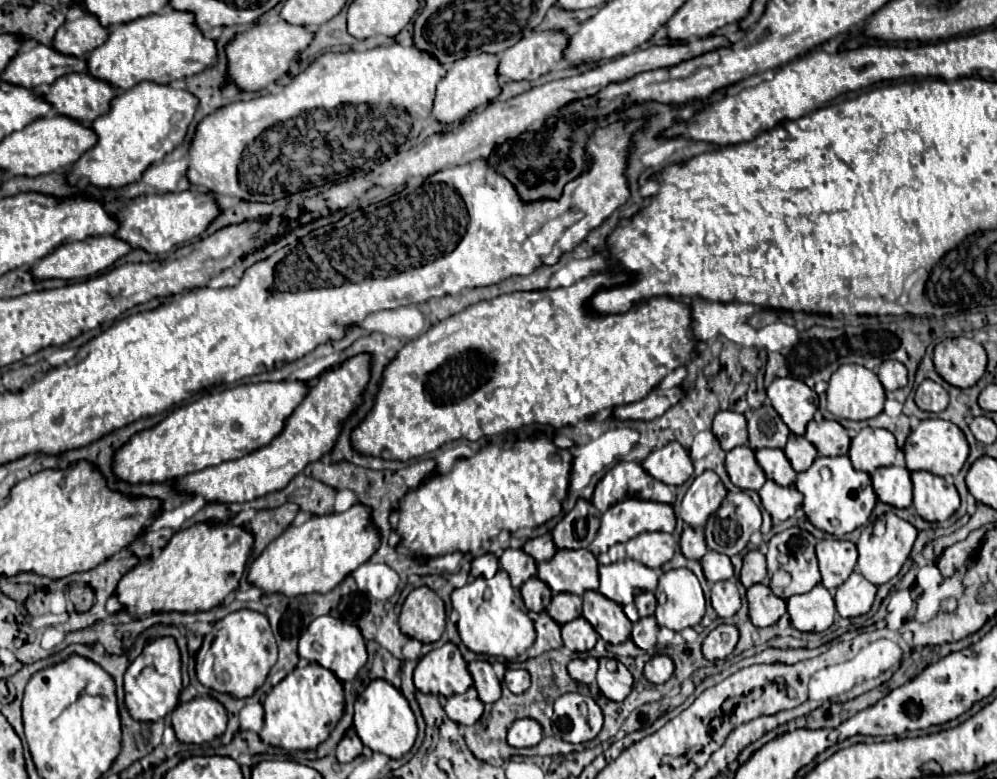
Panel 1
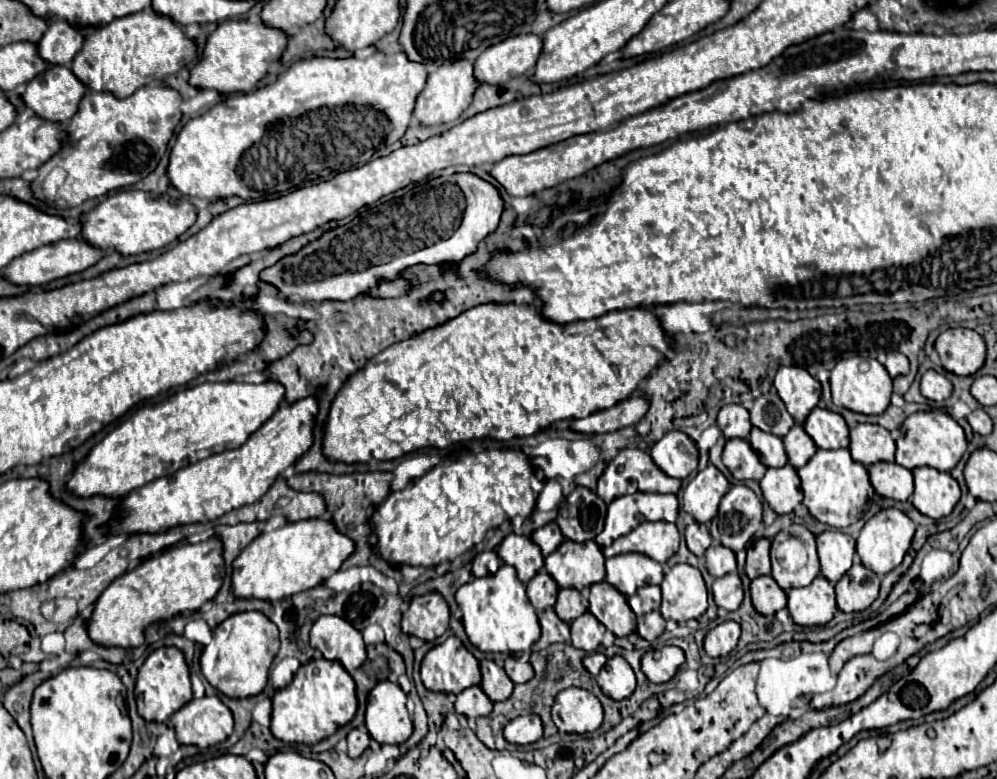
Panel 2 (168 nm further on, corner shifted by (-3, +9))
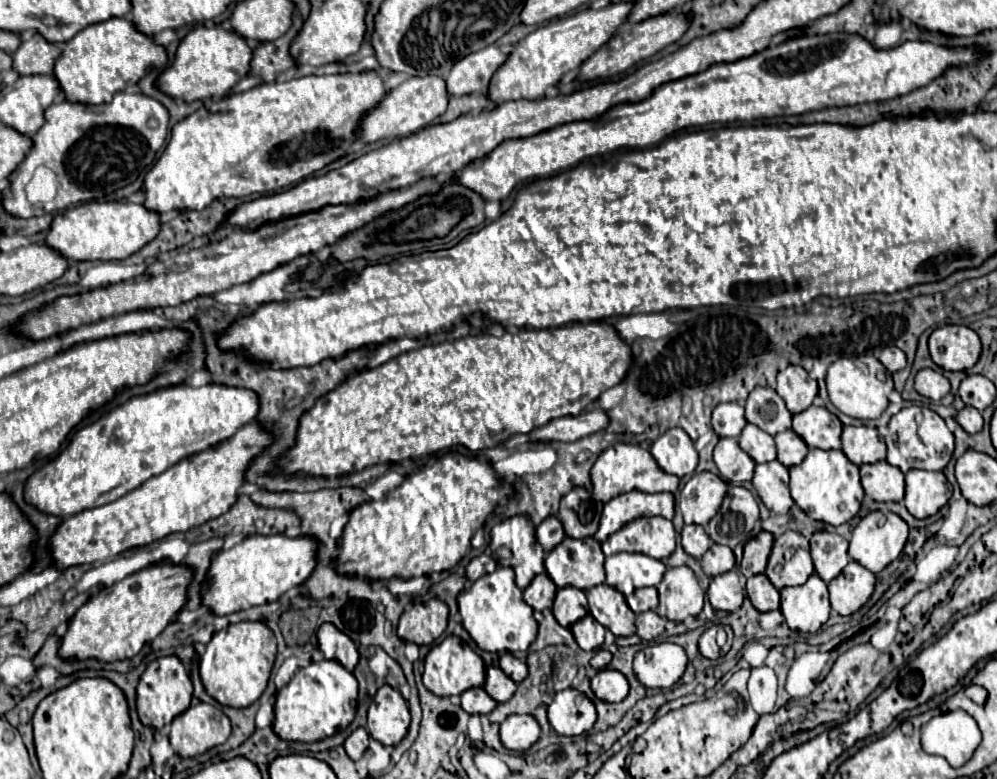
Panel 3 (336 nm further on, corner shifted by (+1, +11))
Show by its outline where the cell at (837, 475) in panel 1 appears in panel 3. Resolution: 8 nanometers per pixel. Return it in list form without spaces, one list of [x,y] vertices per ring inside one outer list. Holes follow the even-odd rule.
[[[810,449],[806,459],[790,469],[790,493],[808,517],[828,525],[848,523],[858,513],[864,497],[858,467],[840,449]]]

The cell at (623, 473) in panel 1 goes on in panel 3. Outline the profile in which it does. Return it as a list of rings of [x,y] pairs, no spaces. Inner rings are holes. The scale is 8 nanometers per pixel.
[[[616,443],[612,447],[608,447],[606,451],[600,453],[598,461],[592,467],[592,493],[594,499],[606,503],[610,499],[614,499],[616,495],[628,493],[628,491],[644,491],[644,493],[660,493],[660,491],[670,491],[674,493],[678,489],[678,477],[676,475],[668,475],[664,473],[654,457],[650,455],[648,449],[642,449],[640,445],[628,445],[628,443]]]

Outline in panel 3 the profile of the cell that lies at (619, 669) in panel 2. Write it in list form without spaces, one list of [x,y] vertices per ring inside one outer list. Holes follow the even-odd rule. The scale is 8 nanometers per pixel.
[[[602,669],[592,679],[592,691],[598,699],[618,703],[628,695],[628,679],[616,669]]]

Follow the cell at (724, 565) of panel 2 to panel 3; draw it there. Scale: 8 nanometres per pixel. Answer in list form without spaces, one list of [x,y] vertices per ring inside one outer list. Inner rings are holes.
[[[712,543],[710,549],[704,553],[704,557],[700,559],[702,563],[702,571],[708,575],[708,577],[716,577],[720,573],[726,573],[726,571],[732,571],[736,561],[734,561],[734,553],[730,547],[722,547],[718,543]]]

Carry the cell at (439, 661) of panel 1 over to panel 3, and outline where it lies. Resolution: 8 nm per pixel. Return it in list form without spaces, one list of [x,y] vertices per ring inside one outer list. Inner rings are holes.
[[[448,635],[442,643],[434,645],[424,659],[422,681],[428,691],[440,697],[460,695],[470,687],[480,687],[484,683],[484,663],[482,659],[456,635]]]

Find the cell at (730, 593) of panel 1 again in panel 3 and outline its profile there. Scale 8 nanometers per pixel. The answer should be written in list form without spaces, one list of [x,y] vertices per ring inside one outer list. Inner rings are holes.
[[[728,571],[712,577],[708,587],[708,599],[714,609],[736,611],[744,599],[744,585],[736,571]]]

